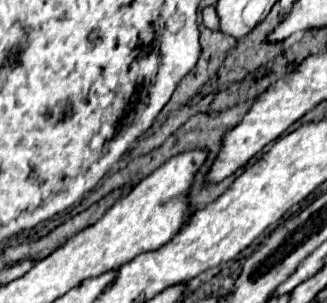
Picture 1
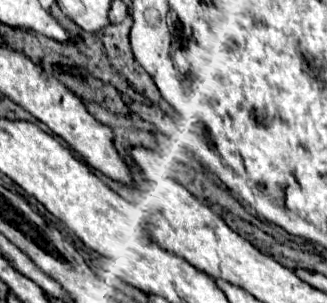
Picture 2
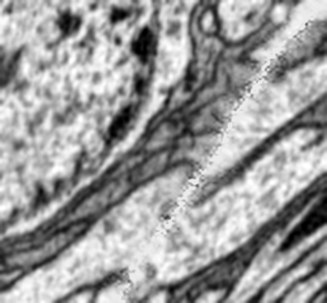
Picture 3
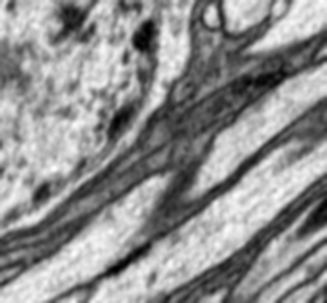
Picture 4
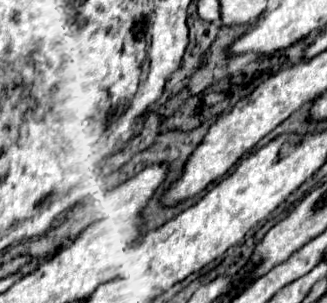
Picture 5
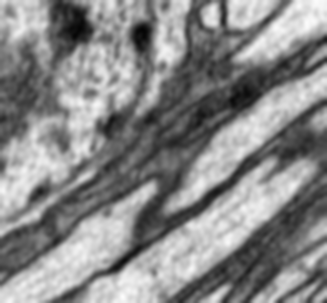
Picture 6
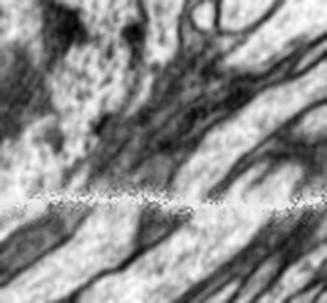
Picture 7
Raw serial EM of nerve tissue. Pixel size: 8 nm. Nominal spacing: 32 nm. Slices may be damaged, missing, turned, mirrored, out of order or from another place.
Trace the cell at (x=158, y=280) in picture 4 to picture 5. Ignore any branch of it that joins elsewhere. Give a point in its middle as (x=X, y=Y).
(x=201, y=234)

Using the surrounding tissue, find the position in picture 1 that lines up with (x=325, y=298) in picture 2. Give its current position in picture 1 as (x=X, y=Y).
(x=0, y=292)

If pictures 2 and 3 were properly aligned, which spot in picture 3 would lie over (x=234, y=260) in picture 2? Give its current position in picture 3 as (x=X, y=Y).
(x=87, y=260)

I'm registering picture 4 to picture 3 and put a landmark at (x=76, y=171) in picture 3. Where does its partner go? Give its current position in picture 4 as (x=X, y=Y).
(x=79, y=165)

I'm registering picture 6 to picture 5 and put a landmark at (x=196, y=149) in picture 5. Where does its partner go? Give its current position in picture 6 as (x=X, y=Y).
(x=199, y=157)

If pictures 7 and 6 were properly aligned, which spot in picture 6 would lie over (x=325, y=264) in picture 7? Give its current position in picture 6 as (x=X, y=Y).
(x=318, y=265)

